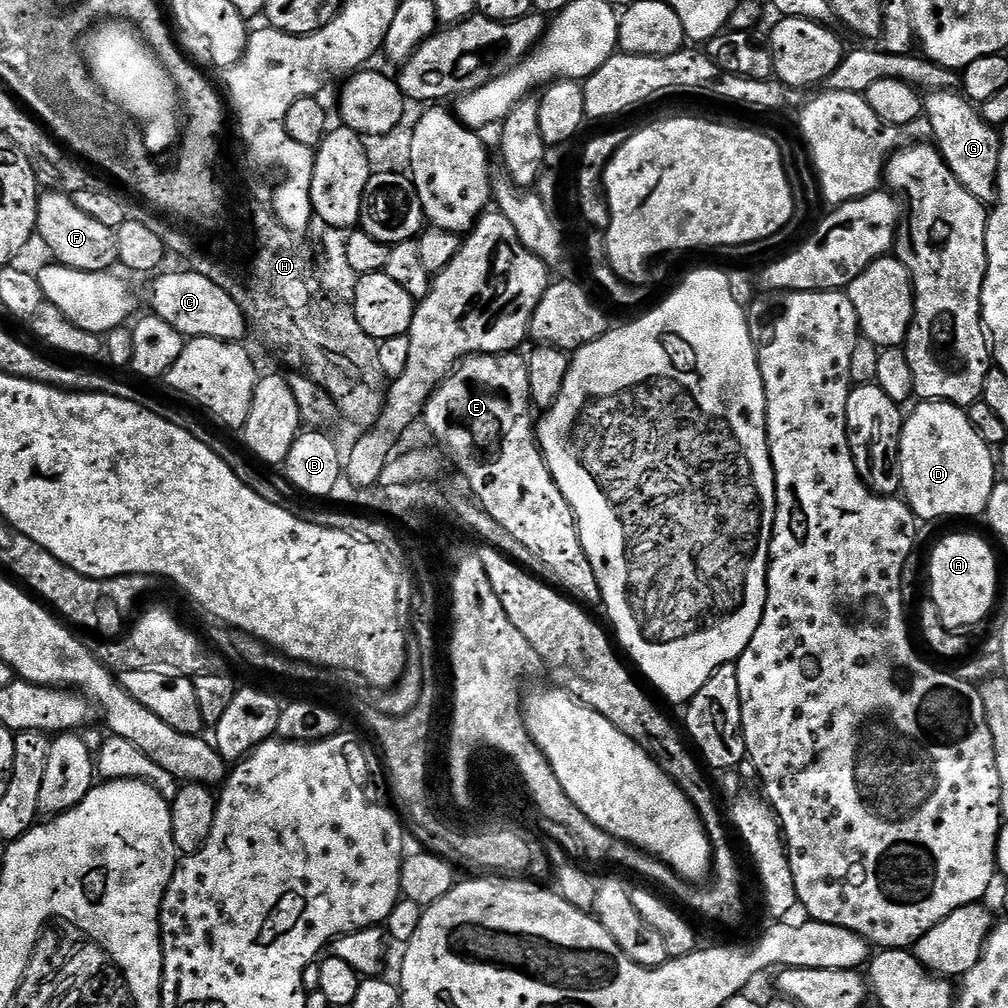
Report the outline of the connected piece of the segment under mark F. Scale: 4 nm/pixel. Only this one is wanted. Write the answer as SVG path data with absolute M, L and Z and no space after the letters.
M45 191L36 202L35 235L52 251L51 259L68 268L83 272L106 272L113 267L113 257L109 255L114 244L113 233L102 222L90 218L73 202L67 192Z

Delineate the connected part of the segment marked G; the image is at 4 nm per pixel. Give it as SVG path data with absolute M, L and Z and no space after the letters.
M959 91L930 92L922 100L923 119L930 122L931 139L940 157L950 166L954 178L974 198L985 202L995 201L1000 161L1000 132L985 122L980 109Z

